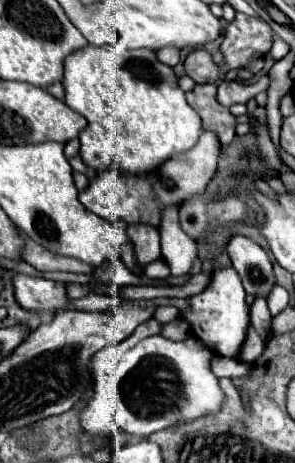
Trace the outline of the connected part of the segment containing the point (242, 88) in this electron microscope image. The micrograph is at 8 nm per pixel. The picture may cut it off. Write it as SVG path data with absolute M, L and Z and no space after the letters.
M260 76L260 80L254 82L254 84L246 84L246 82L238 82L238 80L232 80L232 82L222 80L220 88L218 88L218 100L224 106L232 106L232 104L238 104L238 102L246 104L258 92L266 90L268 84L270 84L270 80L266 80L264 76Z

